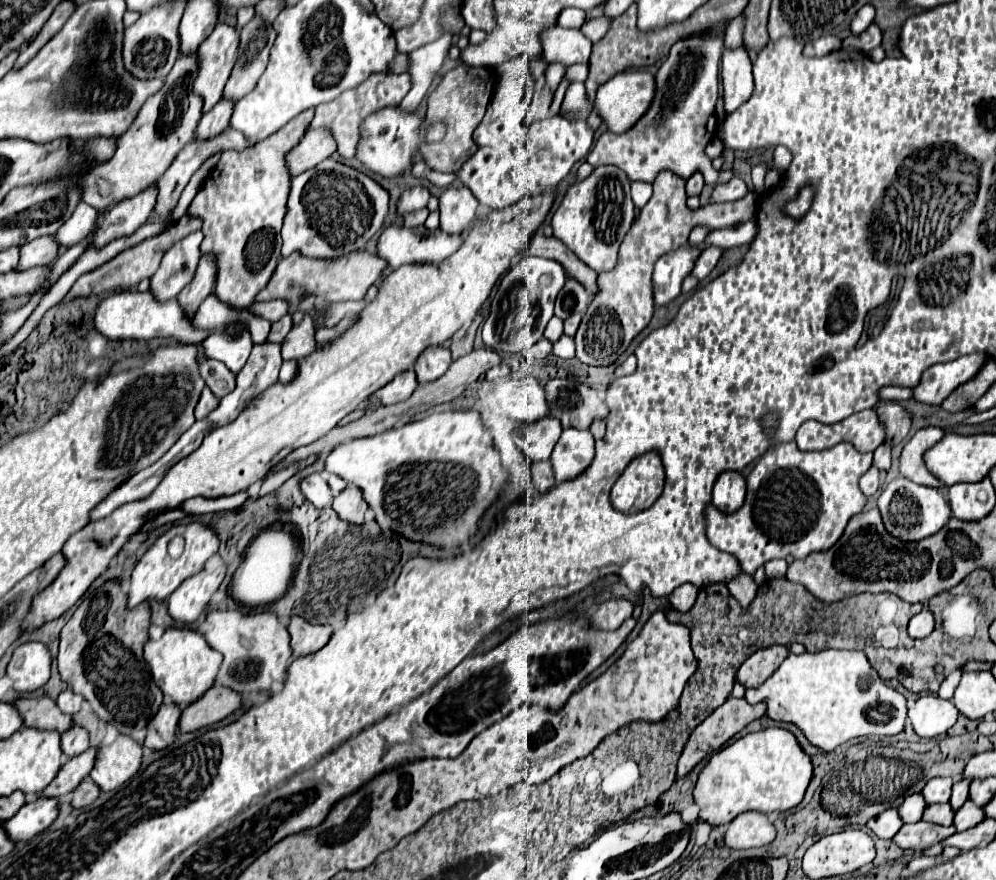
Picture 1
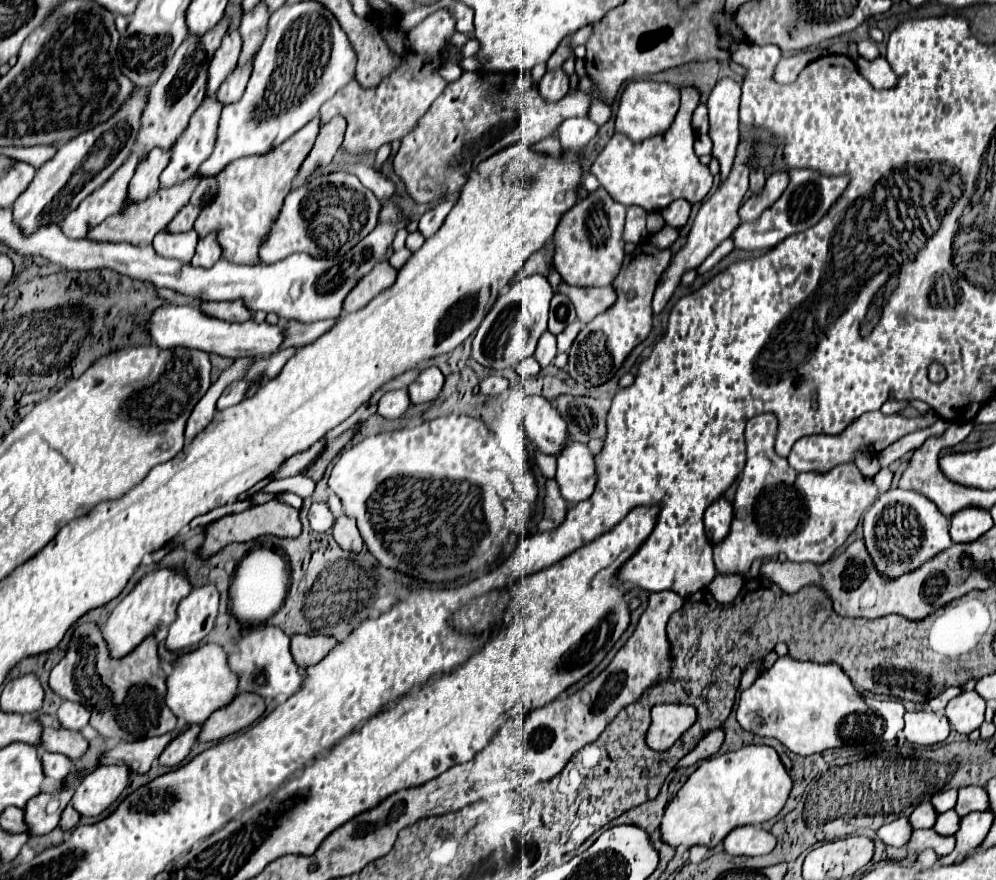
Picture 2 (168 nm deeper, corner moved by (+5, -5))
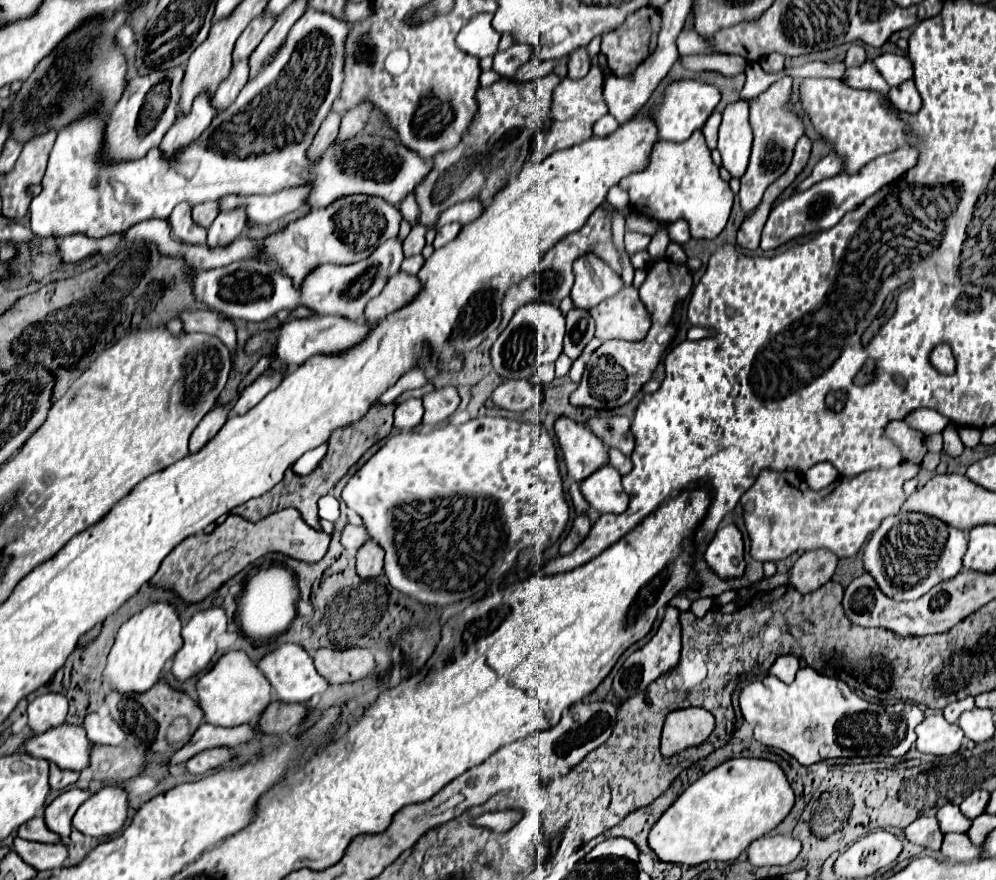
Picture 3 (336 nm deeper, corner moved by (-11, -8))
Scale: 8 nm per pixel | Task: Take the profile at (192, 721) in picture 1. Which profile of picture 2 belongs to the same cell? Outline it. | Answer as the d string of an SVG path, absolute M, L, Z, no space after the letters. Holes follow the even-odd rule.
M240 694L228 710L216 710L212 718L204 724L198 742L212 742L236 734L248 726L252 726L266 710L264 698L258 694Z

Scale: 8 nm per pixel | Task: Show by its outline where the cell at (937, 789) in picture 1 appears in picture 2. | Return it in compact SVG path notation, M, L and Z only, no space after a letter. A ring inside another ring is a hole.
M942 790L932 796L932 804L942 814L942 812L948 812L956 806L956 798L958 798L958 790Z

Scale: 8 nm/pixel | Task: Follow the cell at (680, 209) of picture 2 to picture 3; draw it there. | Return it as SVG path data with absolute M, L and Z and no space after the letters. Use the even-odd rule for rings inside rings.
M676 221L670 225L670 239L676 243L688 243L692 239L690 229L688 229L688 221Z

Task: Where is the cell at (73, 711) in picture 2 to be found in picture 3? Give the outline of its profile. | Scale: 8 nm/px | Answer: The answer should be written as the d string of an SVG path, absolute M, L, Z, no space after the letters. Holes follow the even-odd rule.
M88 713L84 717L84 729L86 735L92 743L100 743L100 745L120 745L124 741L124 731L118 727L118 723L114 723L114 719L110 715L104 713Z

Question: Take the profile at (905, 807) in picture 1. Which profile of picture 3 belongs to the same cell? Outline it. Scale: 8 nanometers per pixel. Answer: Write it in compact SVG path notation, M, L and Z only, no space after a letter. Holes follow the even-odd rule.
M952 803L944 805L938 811L936 819L938 819L938 825L940 825L942 833L950 833L950 831L954 831L954 833L966 833L970 829L970 825L972 825L972 819L966 819L960 813L958 805L952 805Z

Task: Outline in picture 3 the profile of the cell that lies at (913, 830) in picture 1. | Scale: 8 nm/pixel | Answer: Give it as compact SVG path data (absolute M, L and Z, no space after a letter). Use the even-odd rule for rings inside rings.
M946 833L942 839L940 853L946 859L958 861L958 863L968 863L980 857L980 849L972 845L972 841L964 833Z

